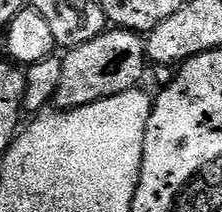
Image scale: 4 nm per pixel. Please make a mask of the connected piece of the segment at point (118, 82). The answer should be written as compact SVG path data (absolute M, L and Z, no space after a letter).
M110 27L91 38L91 42L70 48L61 56L63 74L59 77L56 107L61 110L82 108L115 94L134 91L145 76L145 64L147 57L142 33L130 32L128 28Z

